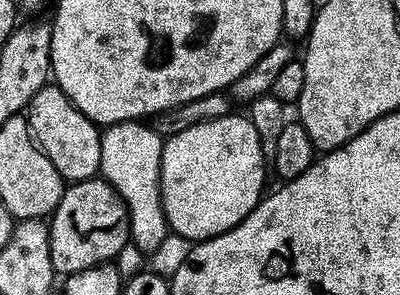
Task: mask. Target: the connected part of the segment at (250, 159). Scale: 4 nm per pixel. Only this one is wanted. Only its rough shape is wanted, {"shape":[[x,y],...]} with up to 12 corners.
{"shape":[[248,115],[165,140],[163,206],[190,242],[243,222],[266,191]]}

